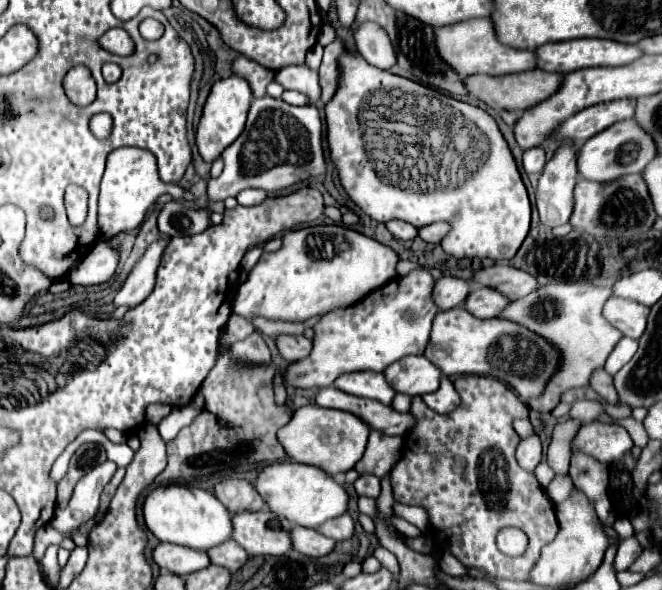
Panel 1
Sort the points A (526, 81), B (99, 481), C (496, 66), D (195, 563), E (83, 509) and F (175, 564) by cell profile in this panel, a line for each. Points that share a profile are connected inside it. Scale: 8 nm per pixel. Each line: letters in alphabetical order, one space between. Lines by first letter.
A
B E
C
D F

